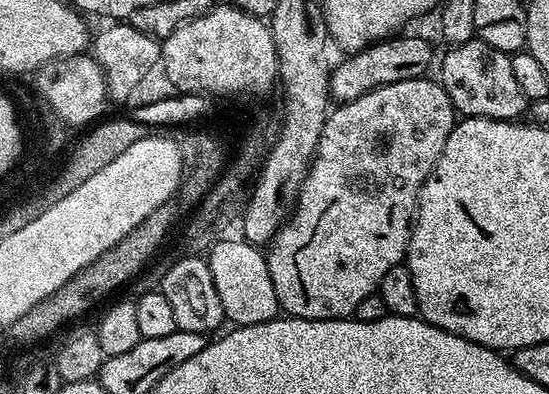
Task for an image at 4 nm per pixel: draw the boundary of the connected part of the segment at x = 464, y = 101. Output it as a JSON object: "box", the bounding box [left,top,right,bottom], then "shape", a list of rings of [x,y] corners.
{"box":[443,38,529,121],"shape":[[[472,38],[463,44],[446,49],[443,56],[443,89],[449,94],[460,117],[487,116],[490,120],[518,121],[529,107],[527,95],[517,86],[513,78],[511,56],[489,46],[484,40]]]}

